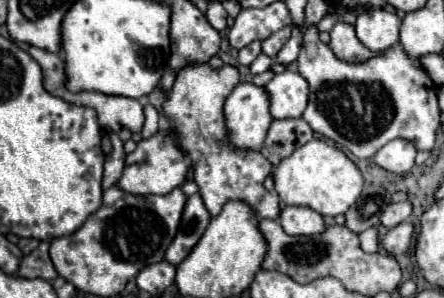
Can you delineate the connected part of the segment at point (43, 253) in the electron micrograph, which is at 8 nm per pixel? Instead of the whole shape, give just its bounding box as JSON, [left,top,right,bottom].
[18,242,58,280]

